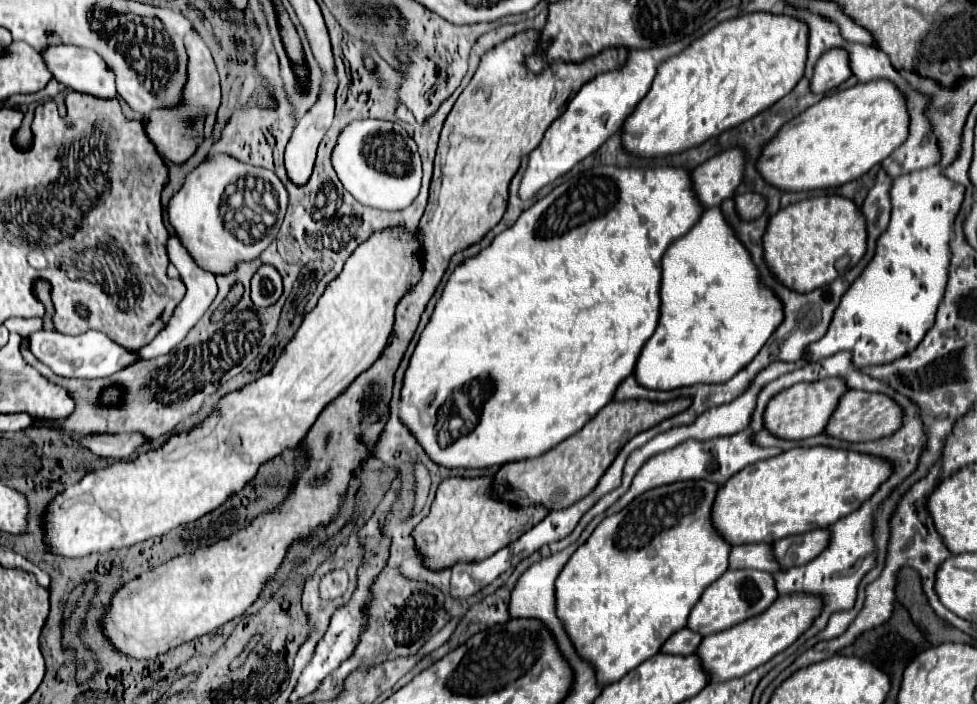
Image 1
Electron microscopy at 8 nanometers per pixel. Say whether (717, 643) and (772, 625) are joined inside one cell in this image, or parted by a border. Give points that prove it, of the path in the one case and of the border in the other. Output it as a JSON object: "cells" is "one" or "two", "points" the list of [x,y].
{"cells":"one","points":[[747,633],[772,626]]}

